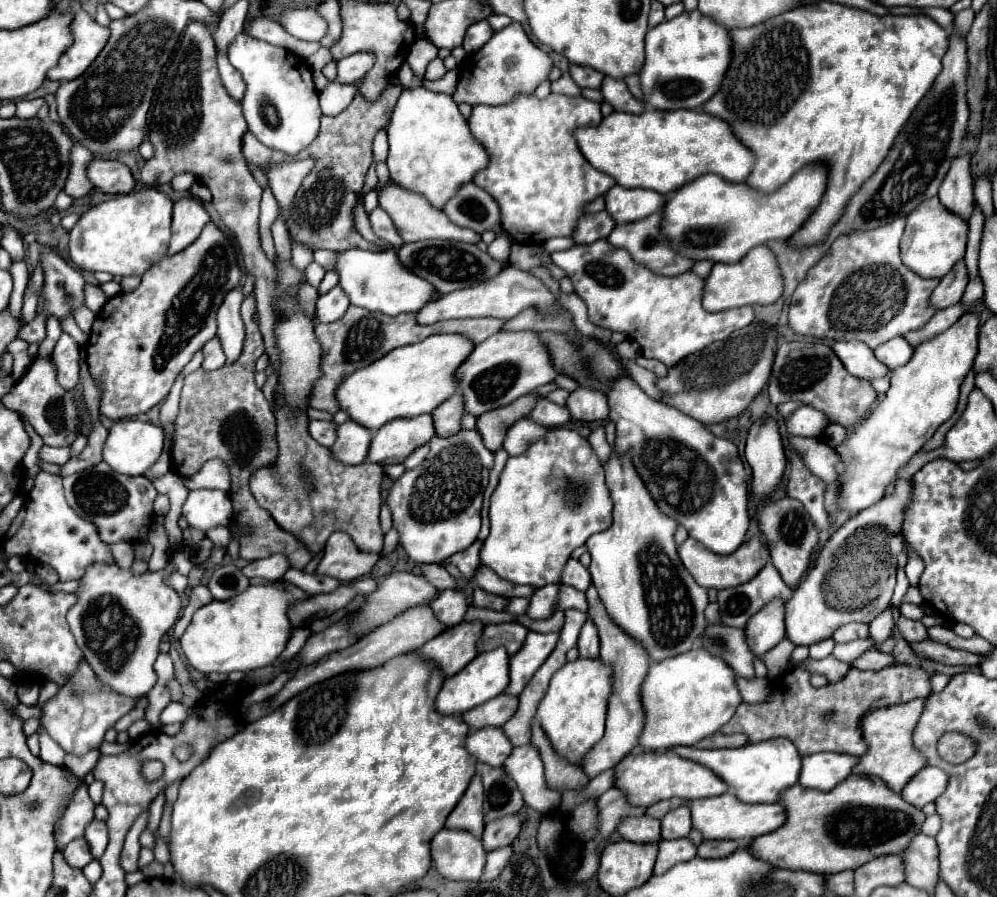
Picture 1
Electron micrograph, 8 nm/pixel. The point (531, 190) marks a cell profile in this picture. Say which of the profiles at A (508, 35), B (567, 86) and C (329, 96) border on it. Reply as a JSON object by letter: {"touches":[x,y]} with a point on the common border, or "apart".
{"A":{"touches":[503,104]},"B":{"touches":[563,94]},"C":"apart"}

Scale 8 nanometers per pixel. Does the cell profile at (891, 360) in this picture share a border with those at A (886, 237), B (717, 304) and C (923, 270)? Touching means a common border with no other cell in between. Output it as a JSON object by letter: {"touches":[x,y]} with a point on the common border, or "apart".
{"A":{"touches":[888,340]},"B":"apart","C":"apart"}

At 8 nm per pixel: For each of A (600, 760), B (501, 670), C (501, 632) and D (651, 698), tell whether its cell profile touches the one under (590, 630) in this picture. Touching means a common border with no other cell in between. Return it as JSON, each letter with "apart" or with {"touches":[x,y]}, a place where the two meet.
{"A":{"touches":[597,633]},"B":"apart","C":"apart","D":"apart"}

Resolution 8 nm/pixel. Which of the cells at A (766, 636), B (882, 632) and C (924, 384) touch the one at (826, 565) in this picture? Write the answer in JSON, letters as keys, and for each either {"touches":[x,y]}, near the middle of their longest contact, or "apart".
{"A":{"touches":[784,620]},"B":{"touches":[880,613]},"C":{"touches":[871,505]}}

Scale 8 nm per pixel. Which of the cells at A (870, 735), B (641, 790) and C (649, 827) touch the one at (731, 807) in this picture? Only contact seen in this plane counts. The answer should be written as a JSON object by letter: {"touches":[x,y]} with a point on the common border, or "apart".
{"A":"apart","B":{"touches":[709,796]},"C":"apart"}

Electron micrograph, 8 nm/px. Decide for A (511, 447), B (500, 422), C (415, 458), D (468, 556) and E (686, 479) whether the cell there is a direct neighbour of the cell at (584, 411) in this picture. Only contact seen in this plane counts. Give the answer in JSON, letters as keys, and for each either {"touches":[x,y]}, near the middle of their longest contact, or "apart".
{"A":"apart","B":"apart","C":"apart","D":"apart","E":{"touches":[608,406]}}

